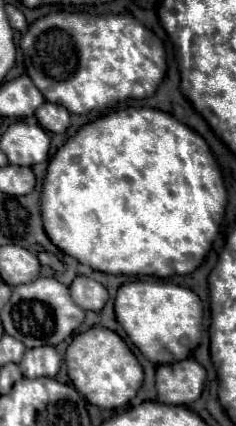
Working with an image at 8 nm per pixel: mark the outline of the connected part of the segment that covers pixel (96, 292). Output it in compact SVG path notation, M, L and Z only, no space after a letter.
M80 275L72 281L70 295L78 307L90 309L90 311L102 311L108 301L106 287L90 277L84 277L84 275Z

